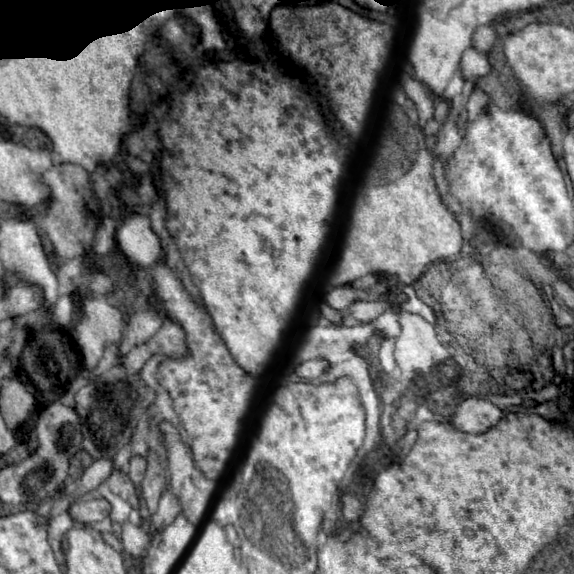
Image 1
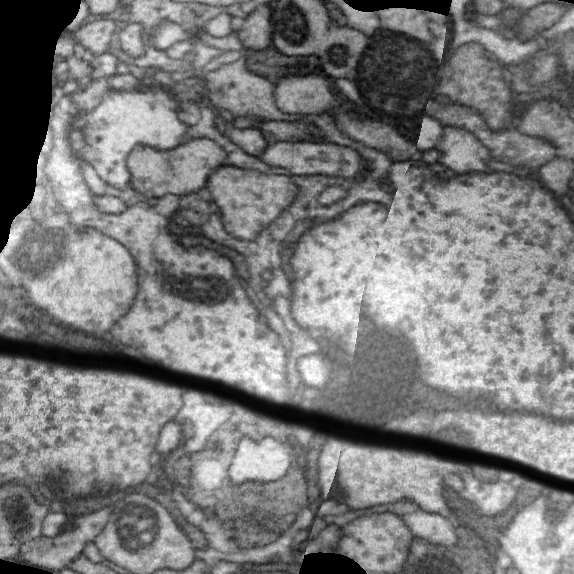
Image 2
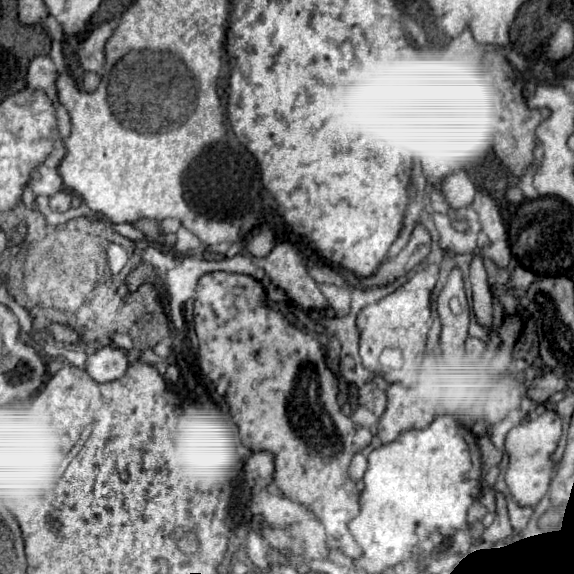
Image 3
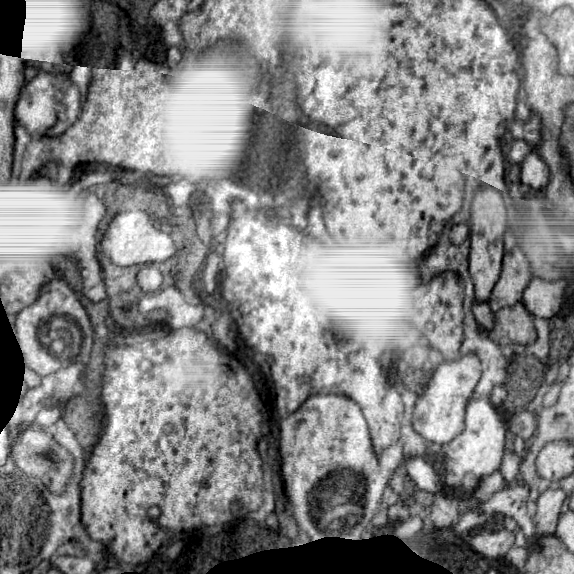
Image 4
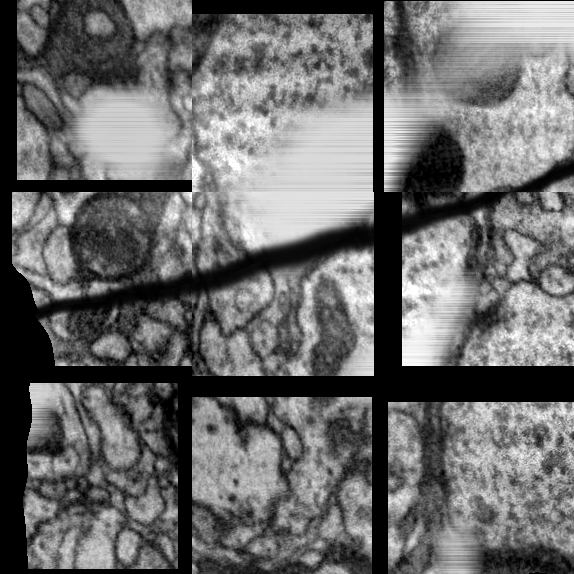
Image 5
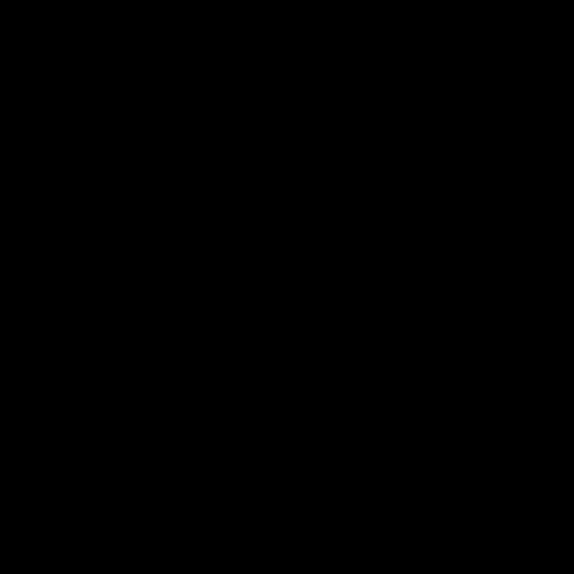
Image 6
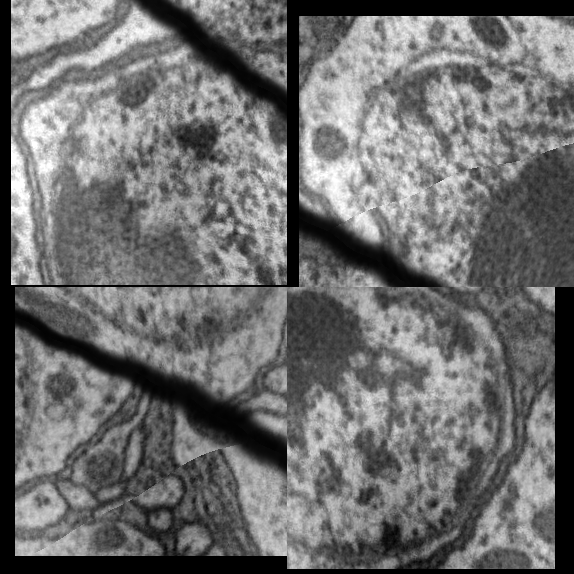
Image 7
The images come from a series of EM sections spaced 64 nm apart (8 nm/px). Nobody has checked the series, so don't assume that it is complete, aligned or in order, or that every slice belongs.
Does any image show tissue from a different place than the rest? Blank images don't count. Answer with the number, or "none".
7

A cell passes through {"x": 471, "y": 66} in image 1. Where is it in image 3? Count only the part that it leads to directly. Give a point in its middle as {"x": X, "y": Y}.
{"x": 31, "y": 9}

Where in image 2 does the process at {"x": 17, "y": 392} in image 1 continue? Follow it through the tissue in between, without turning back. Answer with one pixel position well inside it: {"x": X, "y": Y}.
{"x": 408, "y": 20}

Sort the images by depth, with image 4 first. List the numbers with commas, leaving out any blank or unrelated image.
4, 2, 5, 3, 1

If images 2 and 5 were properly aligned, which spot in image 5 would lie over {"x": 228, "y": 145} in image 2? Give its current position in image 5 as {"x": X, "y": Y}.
{"x": 197, "y": 331}

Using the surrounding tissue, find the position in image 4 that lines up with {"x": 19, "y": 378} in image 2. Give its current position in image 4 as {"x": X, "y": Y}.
{"x": 164, "y": 489}

